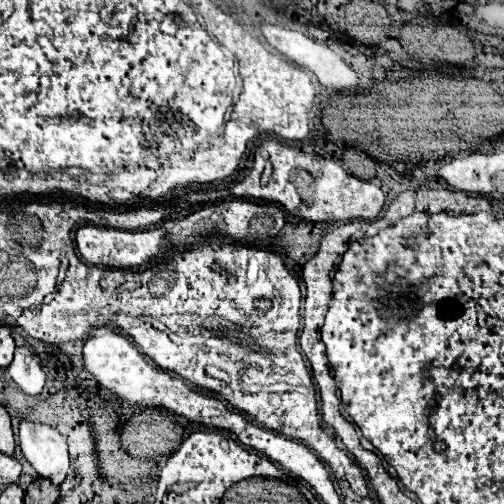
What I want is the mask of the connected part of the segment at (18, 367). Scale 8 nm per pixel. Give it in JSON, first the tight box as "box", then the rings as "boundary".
{"box":[9,346,45,396],"boundary":[[[25,346],[15,348],[15,358],[9,364],[9,374],[15,384],[31,396],[37,396],[45,386],[45,372],[39,358]]]}

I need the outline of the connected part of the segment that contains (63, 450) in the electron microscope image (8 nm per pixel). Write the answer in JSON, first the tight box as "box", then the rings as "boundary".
{"box":[19,420,69,486],"boundary":[[[23,420],[19,424],[19,446],[39,476],[59,486],[69,470],[67,440],[51,426]]]}

